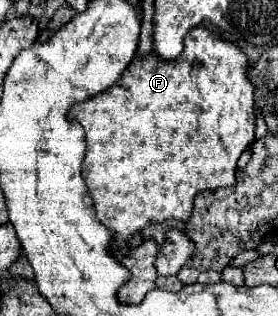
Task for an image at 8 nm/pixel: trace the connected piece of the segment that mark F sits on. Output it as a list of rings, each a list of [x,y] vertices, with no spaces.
[[[194,27],[190,29],[190,33],[184,37],[184,51],[178,59],[162,59],[156,53],[148,53],[148,55],[134,55],[134,59],[130,61],[130,65],[126,67],[122,79],[112,85],[110,89],[106,89],[104,93],[98,93],[78,105],[74,105],[74,109],[70,111],[70,117],[76,119],[86,133],[86,159],[82,163],[82,177],[90,189],[90,195],[94,199],[94,209],[96,209],[96,217],[98,221],[102,221],[102,225],[106,225],[110,231],[116,233],[116,241],[112,243],[114,249],[118,249],[132,233],[146,229],[150,223],[162,223],[168,219],[174,221],[182,221],[186,223],[192,217],[192,203],[194,203],[194,195],[204,191],[204,189],[220,189],[220,187],[232,187],[236,181],[236,161],[238,157],[250,147],[250,143],[254,141],[254,83],[248,77],[248,57],[246,53],[230,41],[220,39],[218,35],[214,35],[212,31],[208,31],[206,27]]]

